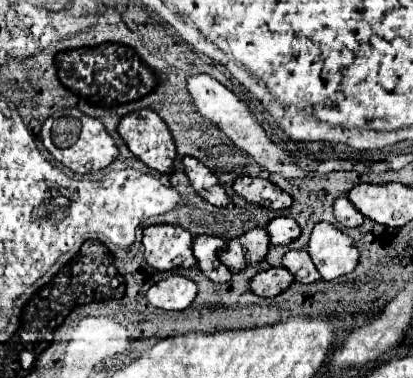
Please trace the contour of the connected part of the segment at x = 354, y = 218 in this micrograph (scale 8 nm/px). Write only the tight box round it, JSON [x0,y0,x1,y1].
[335,196,365,228]

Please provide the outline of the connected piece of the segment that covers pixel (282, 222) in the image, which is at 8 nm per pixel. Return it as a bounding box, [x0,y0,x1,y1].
[267,216,301,246]

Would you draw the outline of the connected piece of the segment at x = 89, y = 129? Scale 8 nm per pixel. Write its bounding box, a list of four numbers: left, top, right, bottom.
[41,108,119,174]

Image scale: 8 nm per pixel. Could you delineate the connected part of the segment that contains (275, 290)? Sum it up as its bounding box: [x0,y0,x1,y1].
[251,268,293,298]

